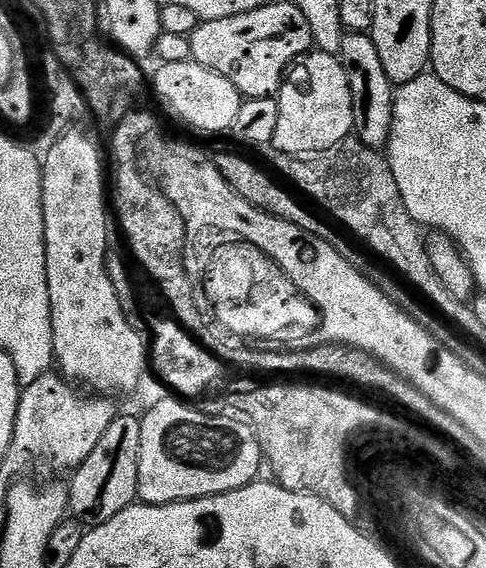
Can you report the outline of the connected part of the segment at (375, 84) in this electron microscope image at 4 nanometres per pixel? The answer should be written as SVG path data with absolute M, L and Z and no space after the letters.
M341 33L338 57L344 66L346 80L350 80L350 92L354 104L354 134L364 146L380 152L387 147L392 127L392 99L394 87L382 68L382 59L378 57L378 48L374 48L371 33Z

